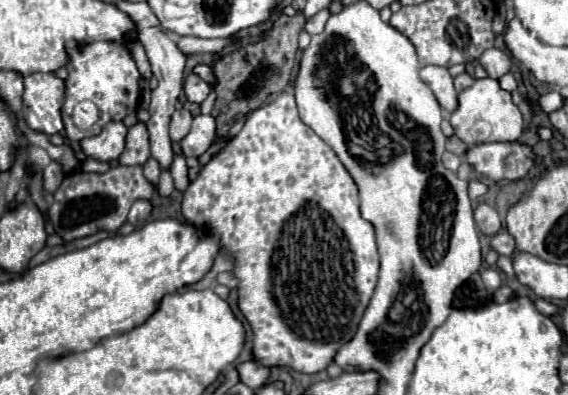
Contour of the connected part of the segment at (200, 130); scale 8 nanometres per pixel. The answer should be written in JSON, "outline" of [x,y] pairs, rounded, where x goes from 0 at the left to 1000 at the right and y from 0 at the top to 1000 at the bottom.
{"outline":[[[347,291],[333,342],[319,357],[326,397],[357,392],[379,357],[379,301],[371,291]]]}

